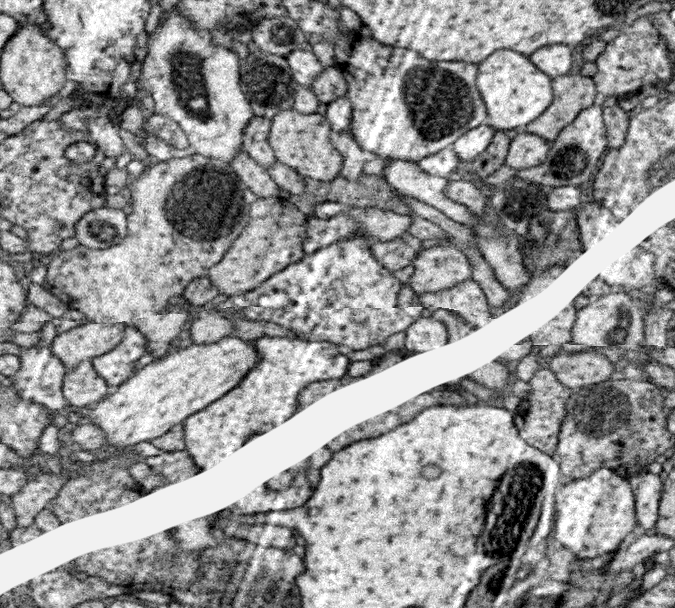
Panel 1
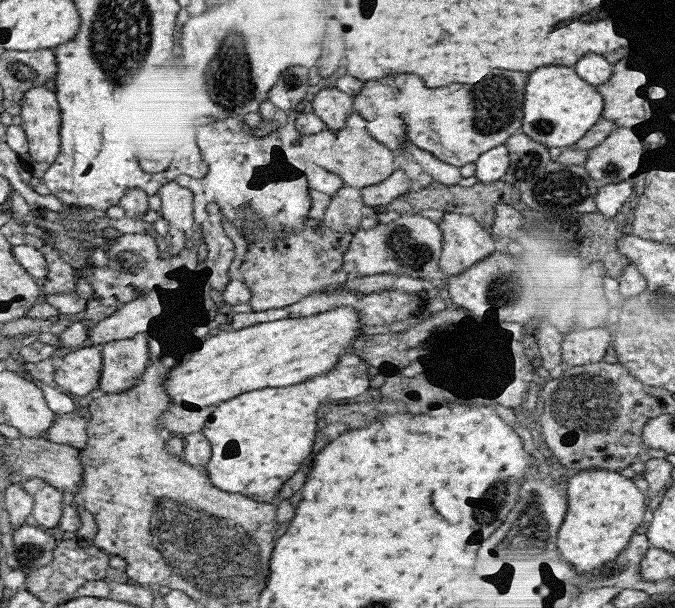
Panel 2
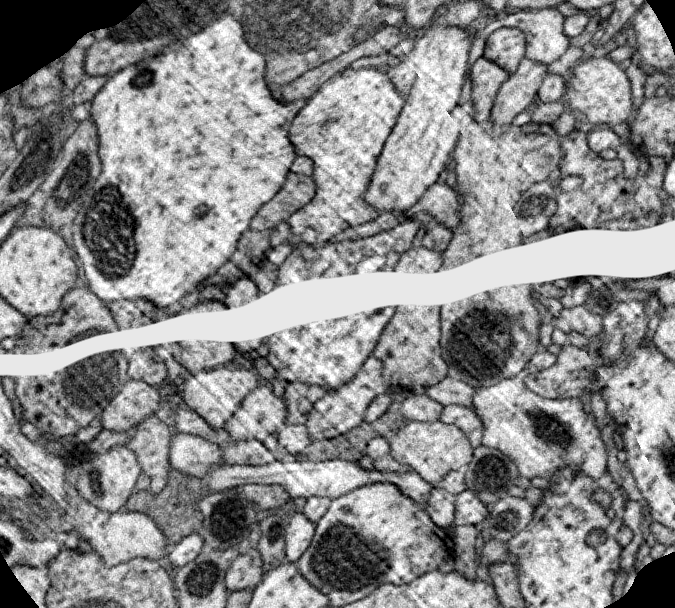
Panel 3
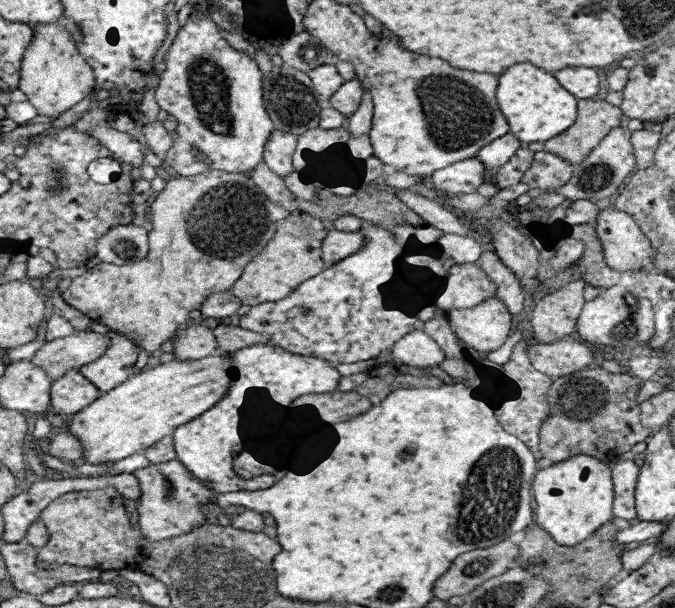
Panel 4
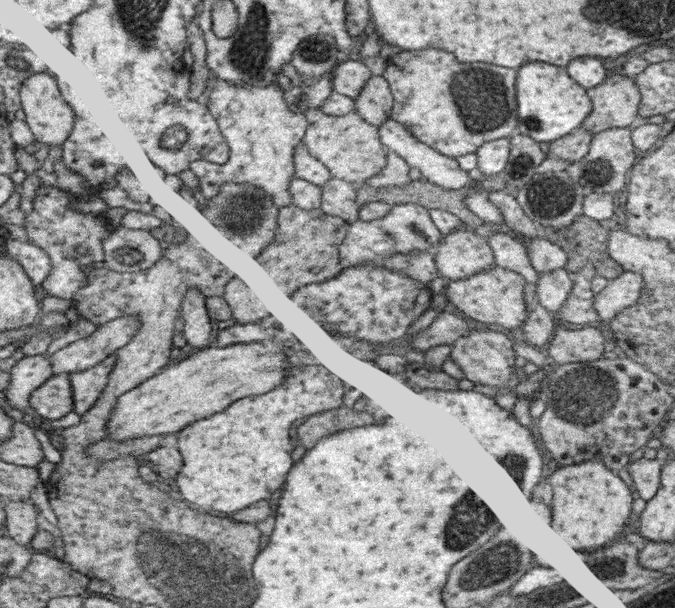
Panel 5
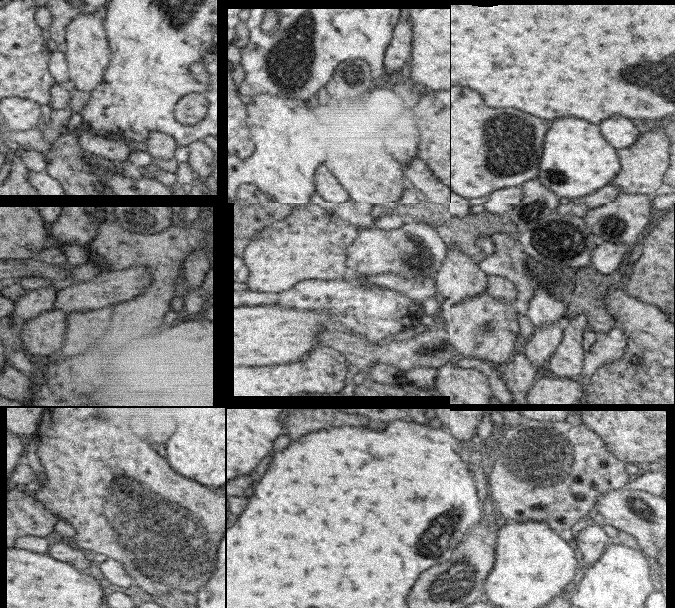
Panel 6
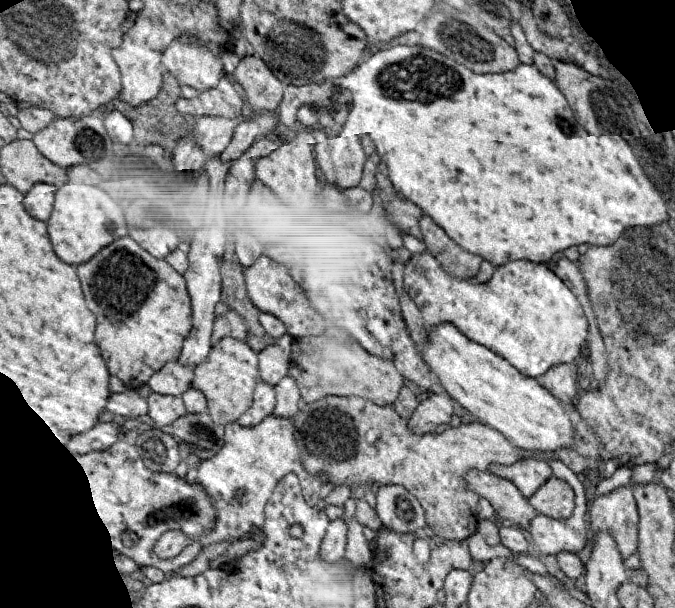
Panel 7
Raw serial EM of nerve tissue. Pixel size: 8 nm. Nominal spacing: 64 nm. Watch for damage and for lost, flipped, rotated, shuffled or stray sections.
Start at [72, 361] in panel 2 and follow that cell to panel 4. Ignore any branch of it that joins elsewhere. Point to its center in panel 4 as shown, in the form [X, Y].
[70, 395]

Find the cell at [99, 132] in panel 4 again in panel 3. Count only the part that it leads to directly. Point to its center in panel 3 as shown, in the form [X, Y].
[585, 322]

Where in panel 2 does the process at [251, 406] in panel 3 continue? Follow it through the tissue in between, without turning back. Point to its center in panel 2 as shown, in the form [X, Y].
[465, 242]

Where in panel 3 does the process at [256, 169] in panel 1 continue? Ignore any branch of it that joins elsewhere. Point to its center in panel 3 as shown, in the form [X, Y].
[448, 390]

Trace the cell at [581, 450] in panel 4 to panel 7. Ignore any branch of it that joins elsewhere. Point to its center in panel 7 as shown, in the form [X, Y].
[296, 23]

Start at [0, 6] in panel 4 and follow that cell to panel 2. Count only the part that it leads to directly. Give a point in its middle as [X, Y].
[43, 17]

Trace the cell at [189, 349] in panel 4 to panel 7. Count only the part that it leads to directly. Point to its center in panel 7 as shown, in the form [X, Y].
[437, 408]

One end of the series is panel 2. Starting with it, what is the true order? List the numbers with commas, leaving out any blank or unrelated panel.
2, 6, 5, 7, 3, 1, 4

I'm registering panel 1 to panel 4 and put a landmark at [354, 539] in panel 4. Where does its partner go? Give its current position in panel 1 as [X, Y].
[381, 559]

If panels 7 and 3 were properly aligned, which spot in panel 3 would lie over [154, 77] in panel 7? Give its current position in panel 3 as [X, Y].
[130, 519]

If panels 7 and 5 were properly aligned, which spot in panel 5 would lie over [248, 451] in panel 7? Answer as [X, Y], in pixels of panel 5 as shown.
[268, 131]

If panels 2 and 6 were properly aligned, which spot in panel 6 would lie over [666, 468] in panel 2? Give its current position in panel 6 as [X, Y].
[606, 538]

